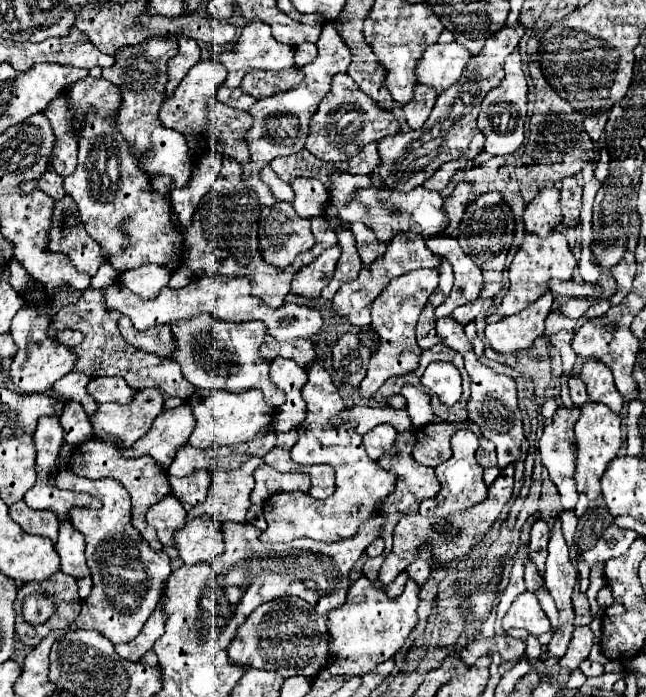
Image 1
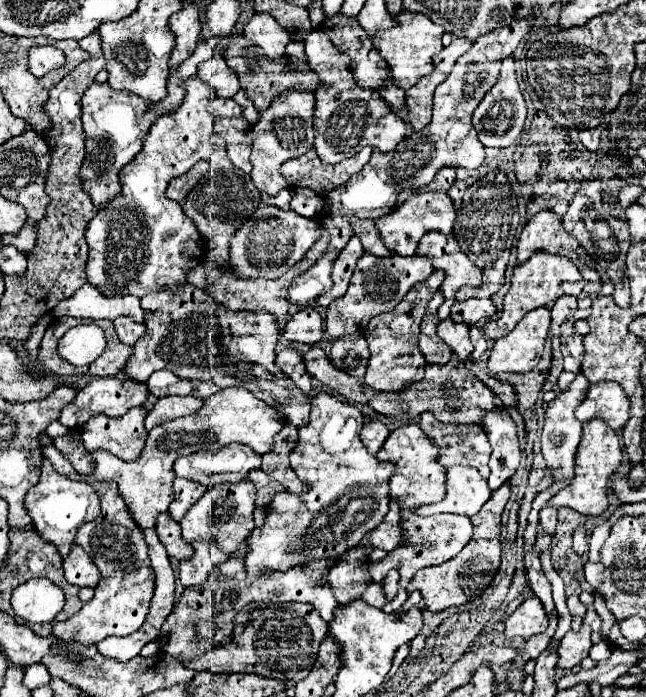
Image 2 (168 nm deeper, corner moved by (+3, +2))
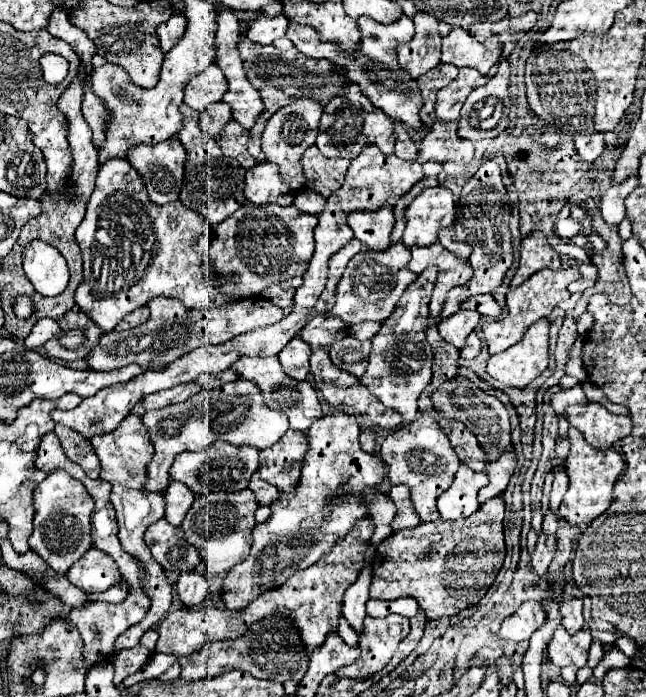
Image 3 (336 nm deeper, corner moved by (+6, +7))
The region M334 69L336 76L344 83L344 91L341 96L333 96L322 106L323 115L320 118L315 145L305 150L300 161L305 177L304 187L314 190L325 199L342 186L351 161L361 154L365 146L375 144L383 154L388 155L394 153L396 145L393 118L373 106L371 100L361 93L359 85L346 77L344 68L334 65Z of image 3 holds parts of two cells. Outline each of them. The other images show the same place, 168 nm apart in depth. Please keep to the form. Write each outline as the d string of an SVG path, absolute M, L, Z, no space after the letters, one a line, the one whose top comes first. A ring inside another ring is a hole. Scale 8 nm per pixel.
M334 65L336 76L340 77L344 83L344 91L341 96L333 96L322 106L323 115L318 126L317 139L315 145L323 156L327 158L343 158L352 161L369 144L375 144L383 154L394 153L396 145L396 135L394 133L395 121L393 118L376 108L371 100L361 93L359 85L355 85L346 77L346 70Z
M316 145L305 150L300 163L305 177L304 187L314 190L325 199L342 186L351 165L351 161L343 158L323 156Z

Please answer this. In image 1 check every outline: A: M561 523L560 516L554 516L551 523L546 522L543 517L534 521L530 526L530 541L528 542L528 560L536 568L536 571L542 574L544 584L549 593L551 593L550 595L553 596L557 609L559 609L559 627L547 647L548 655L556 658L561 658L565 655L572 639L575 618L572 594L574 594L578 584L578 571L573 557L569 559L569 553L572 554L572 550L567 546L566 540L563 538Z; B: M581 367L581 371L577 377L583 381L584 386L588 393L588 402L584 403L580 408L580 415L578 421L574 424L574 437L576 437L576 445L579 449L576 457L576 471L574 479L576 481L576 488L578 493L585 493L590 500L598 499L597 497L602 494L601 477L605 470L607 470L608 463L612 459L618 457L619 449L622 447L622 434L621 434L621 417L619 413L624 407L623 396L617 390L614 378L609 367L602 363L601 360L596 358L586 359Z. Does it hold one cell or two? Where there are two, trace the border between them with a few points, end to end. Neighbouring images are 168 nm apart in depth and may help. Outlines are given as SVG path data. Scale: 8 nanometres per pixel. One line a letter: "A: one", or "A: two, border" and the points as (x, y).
A: two, border (550, 523), (547, 555), (542, 574)
B: two, border (588, 402), (600, 401), (618, 414)

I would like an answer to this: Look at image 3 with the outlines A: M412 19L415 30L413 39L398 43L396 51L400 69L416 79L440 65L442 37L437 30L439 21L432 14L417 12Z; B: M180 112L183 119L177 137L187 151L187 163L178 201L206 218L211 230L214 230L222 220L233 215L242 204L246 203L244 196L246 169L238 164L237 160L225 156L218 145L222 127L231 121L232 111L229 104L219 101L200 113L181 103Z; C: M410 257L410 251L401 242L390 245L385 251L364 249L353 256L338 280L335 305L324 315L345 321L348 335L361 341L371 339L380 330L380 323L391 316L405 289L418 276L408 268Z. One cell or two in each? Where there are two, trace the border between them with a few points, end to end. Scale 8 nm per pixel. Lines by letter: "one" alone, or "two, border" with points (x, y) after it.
A: one
B: two, border (200, 113), (199, 127), (217, 141)
C: two, border (380, 322), (366, 320), (348, 327)

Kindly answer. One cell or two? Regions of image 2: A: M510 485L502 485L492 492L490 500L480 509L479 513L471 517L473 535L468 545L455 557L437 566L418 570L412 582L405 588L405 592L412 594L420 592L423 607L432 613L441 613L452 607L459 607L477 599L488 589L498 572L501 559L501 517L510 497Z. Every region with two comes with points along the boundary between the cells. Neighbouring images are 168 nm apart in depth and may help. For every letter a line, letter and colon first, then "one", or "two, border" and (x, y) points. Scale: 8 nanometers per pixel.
A: one

